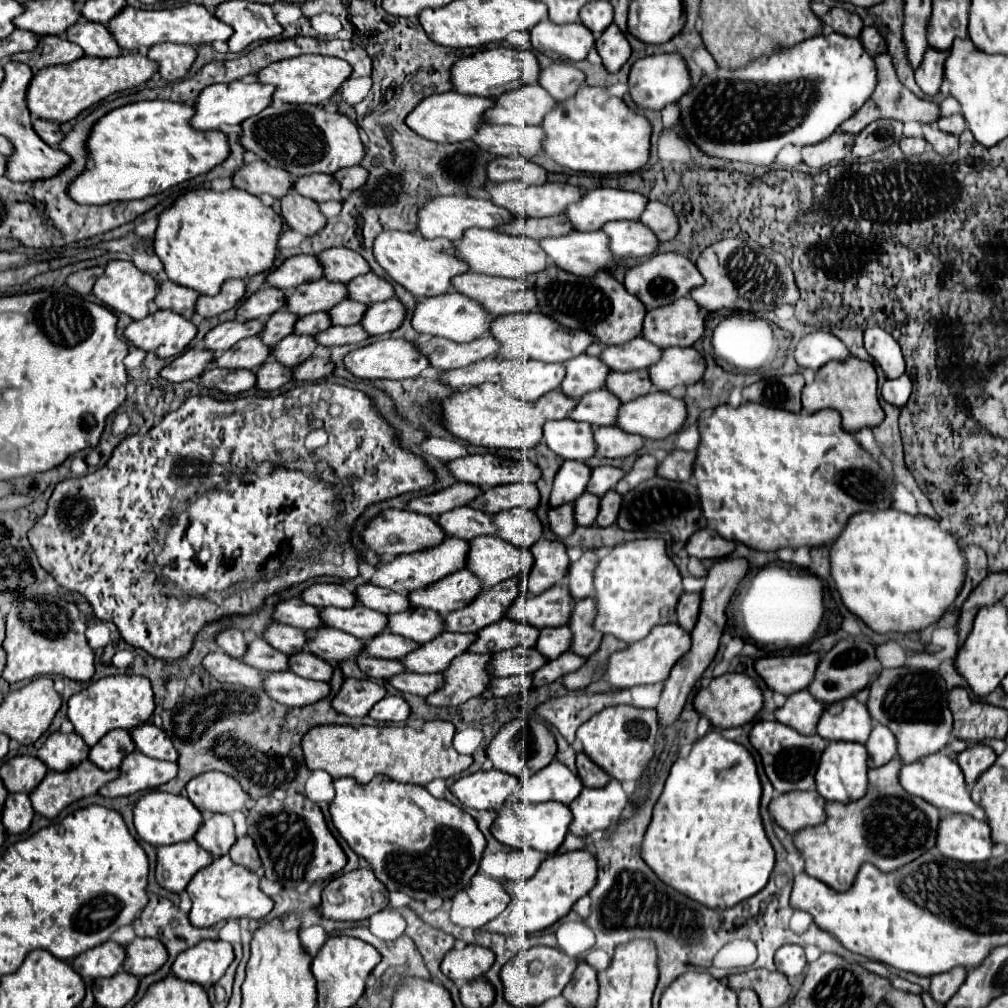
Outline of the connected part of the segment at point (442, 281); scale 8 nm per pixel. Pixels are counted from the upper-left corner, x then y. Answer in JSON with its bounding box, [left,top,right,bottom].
[373,230,469,298]

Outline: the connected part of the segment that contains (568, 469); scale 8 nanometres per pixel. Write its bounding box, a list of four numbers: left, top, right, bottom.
[549,460,591,508]

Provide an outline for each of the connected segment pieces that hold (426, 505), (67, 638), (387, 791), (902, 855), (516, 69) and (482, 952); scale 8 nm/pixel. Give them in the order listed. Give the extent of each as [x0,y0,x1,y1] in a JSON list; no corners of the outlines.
[[409,482,483,516],[3,596,93,682],[329,776,487,900],[793,756,939,892],[451,48,541,98],[441,944,495,982]]

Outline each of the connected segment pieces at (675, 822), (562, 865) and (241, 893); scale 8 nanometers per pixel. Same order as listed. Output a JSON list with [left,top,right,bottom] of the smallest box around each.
[[641,730,775,908],[493,850,597,934],[187,854,273,926]]

